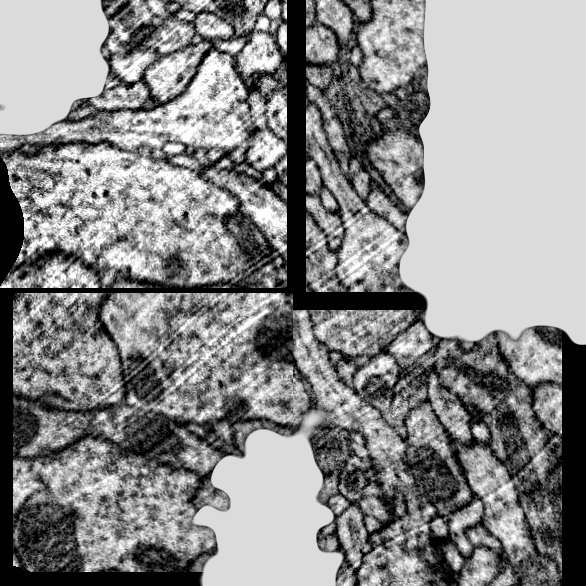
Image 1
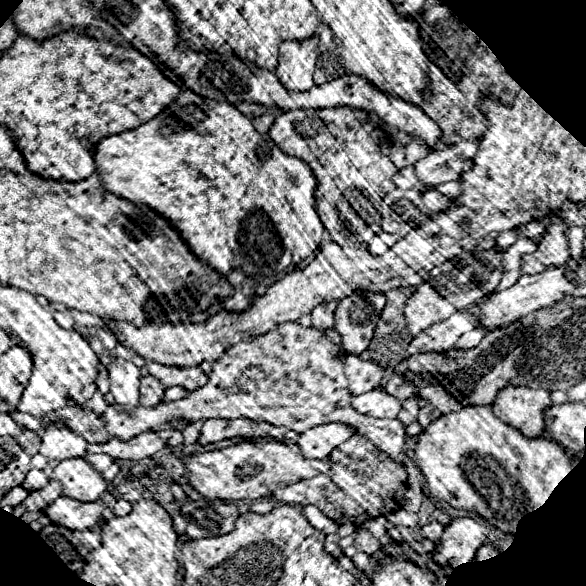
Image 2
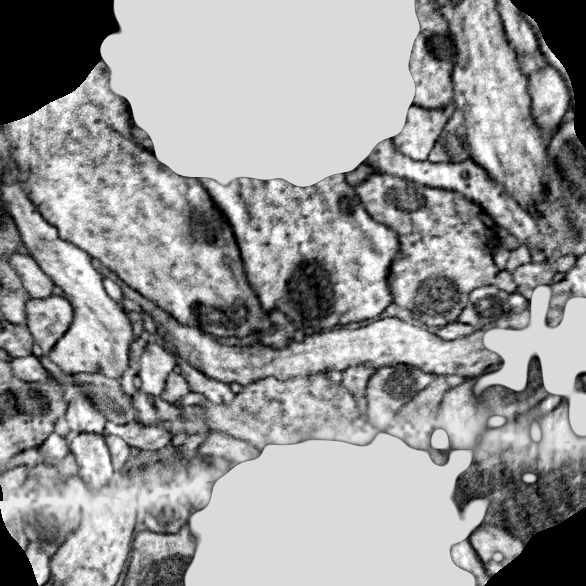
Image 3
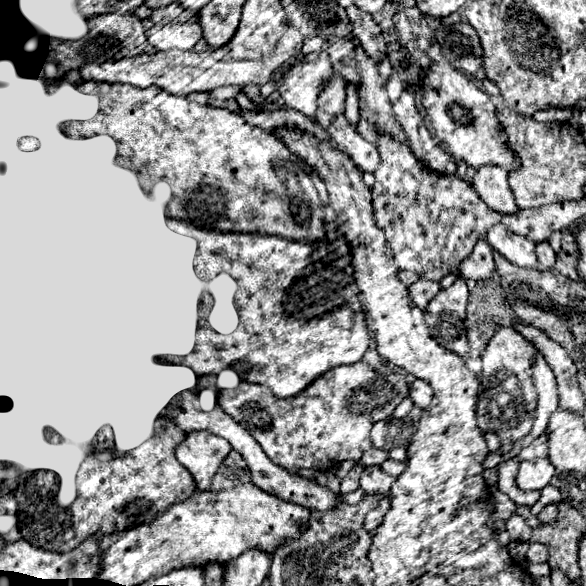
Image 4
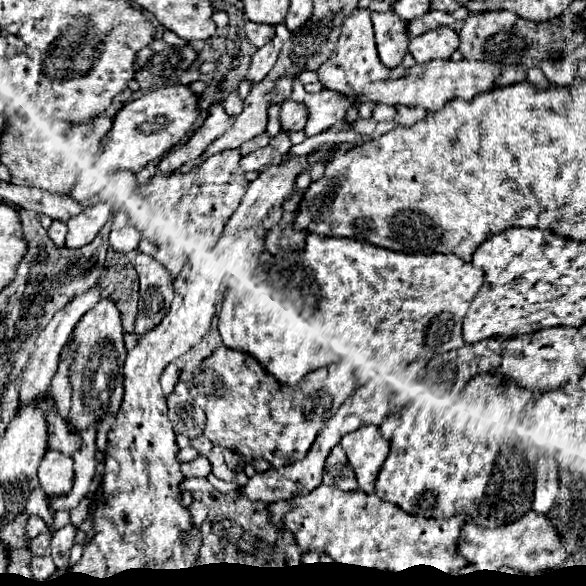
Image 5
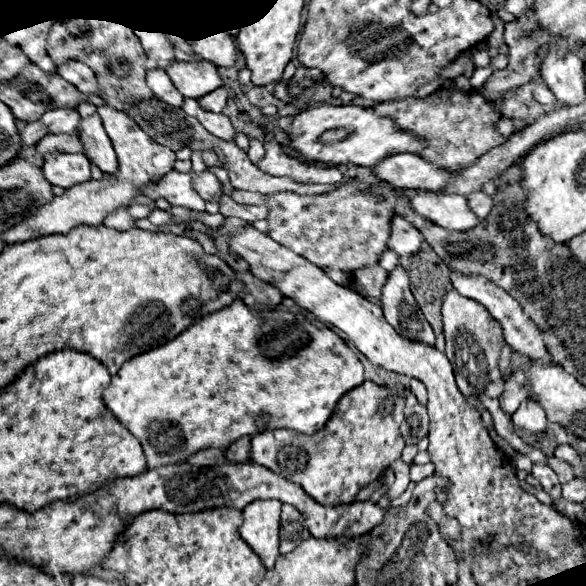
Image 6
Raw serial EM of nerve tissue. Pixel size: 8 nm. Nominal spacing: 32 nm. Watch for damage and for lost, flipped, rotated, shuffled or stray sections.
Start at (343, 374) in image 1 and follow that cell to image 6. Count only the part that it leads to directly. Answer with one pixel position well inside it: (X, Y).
(370, 280)

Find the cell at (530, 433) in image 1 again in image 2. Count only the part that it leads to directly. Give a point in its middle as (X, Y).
(577, 337)

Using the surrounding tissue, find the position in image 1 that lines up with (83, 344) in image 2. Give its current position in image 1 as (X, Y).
(207, 143)

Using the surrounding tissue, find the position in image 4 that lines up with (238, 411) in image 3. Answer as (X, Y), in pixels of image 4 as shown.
(388, 167)

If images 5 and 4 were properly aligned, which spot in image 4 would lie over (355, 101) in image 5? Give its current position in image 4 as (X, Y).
(261, 77)

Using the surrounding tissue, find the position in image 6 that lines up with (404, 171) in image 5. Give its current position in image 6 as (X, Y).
(141, 267)

